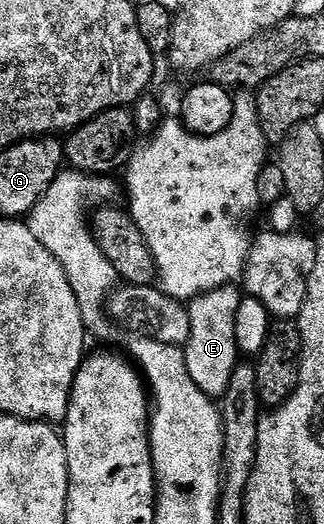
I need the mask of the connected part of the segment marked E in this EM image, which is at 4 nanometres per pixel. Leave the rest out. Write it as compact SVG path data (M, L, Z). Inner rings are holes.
M231 284L216 288L212 292L204 292L200 296L191 298L188 303L190 335L184 347L184 353L186 353L184 365L188 368L188 376L192 376L196 388L200 388L200 392L204 392L215 400L221 399L228 388L228 380L232 378L234 367L240 361L240 351L236 344L236 312L240 308L243 297L243 291L237 285Z

